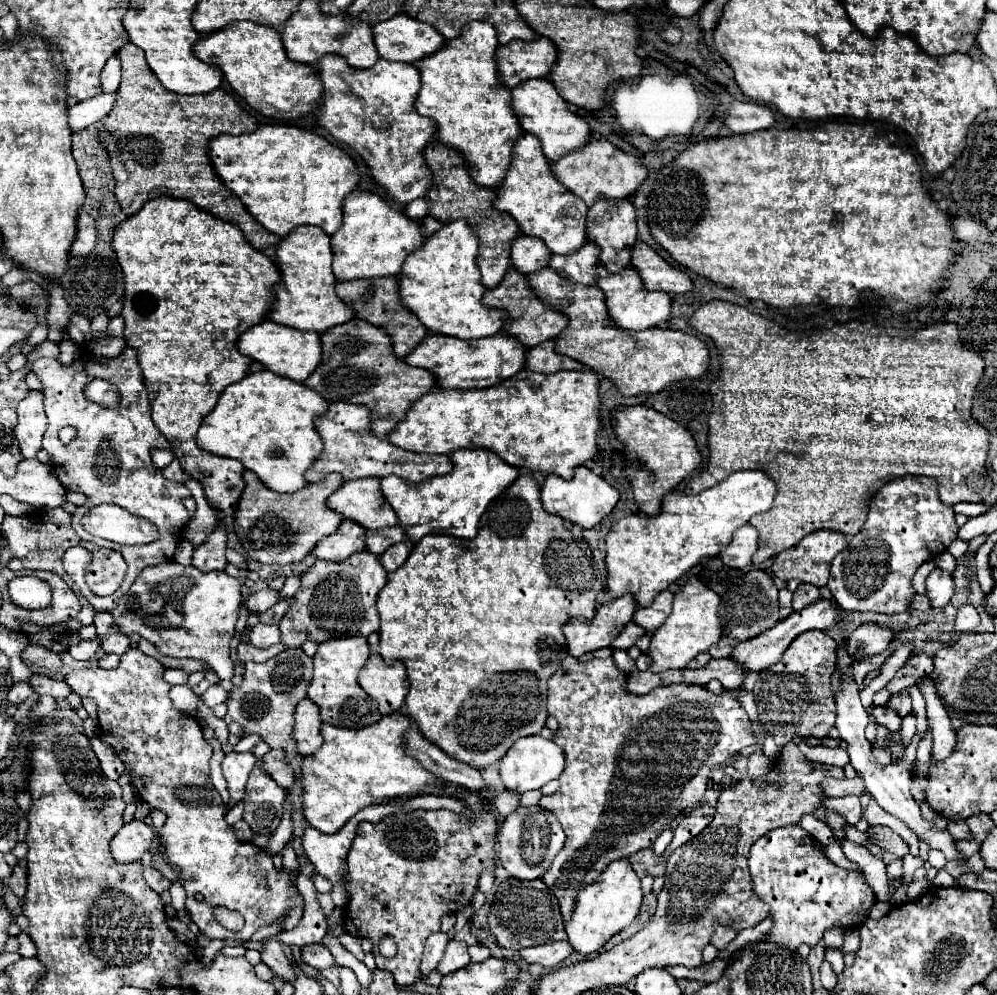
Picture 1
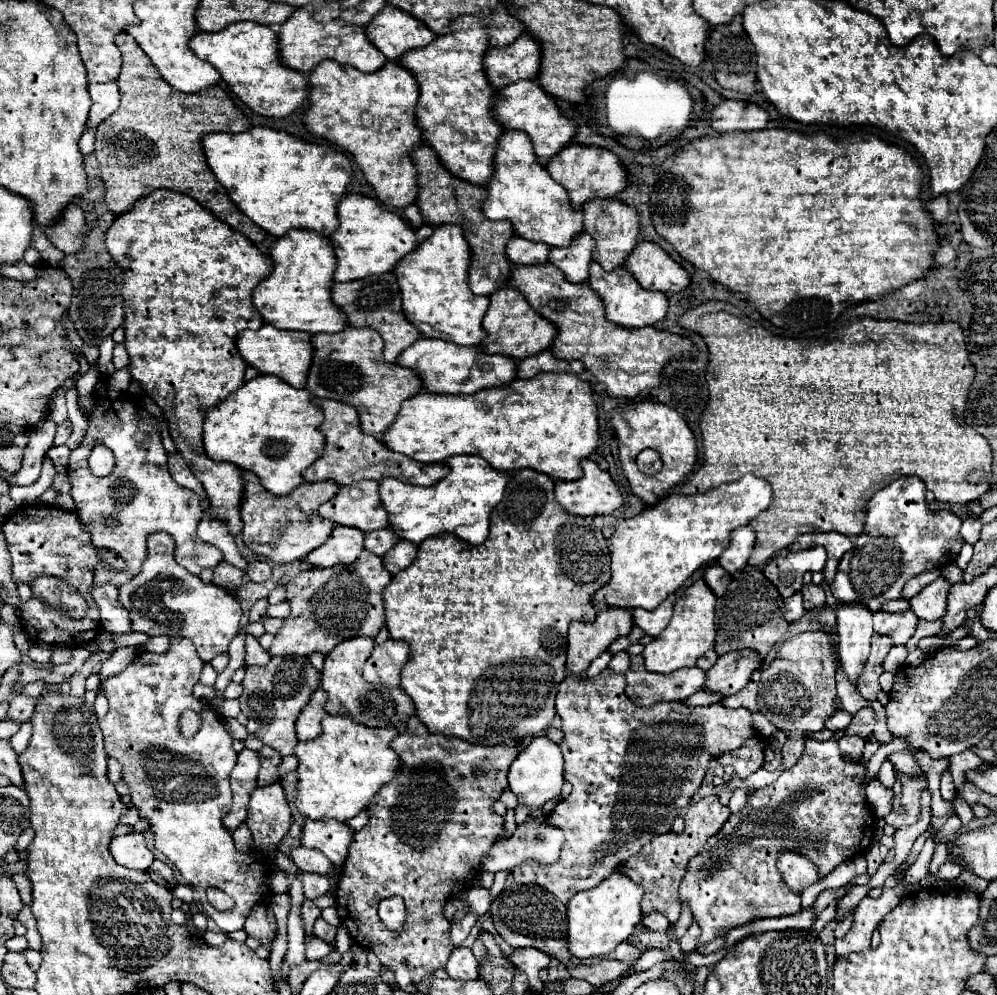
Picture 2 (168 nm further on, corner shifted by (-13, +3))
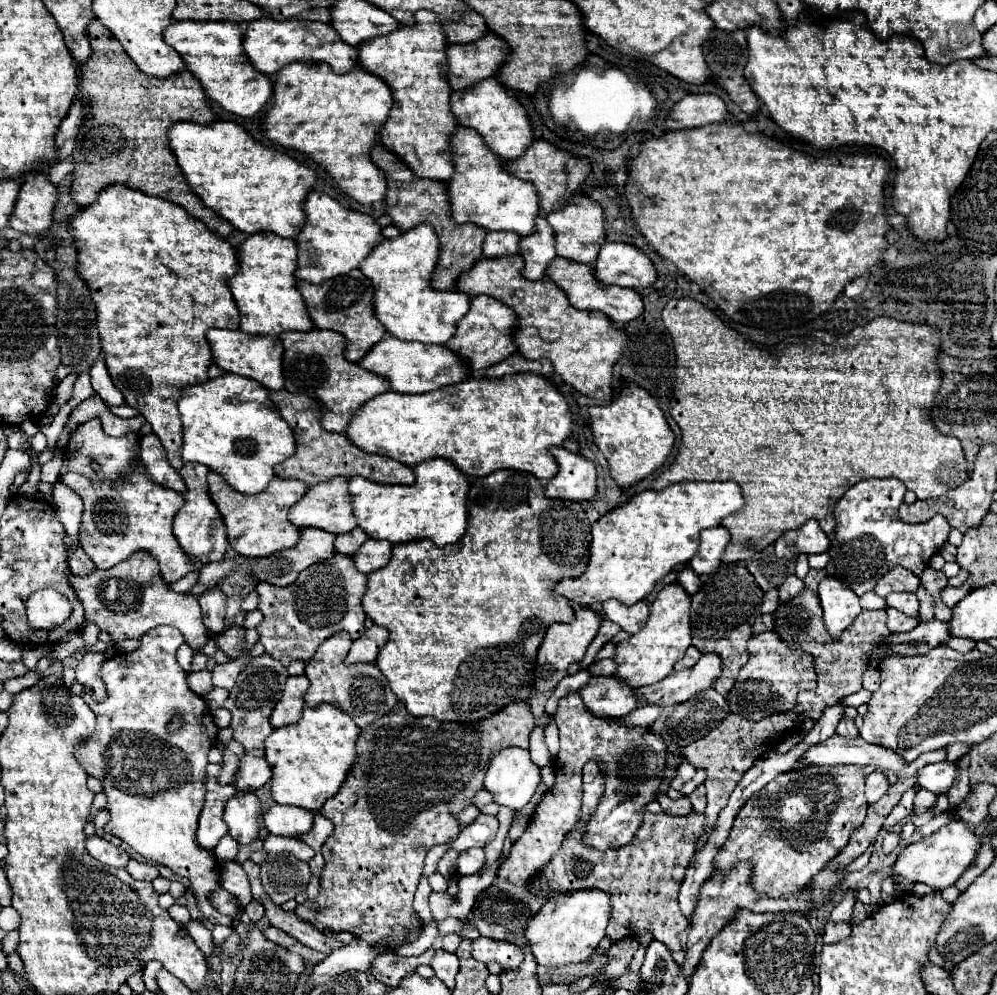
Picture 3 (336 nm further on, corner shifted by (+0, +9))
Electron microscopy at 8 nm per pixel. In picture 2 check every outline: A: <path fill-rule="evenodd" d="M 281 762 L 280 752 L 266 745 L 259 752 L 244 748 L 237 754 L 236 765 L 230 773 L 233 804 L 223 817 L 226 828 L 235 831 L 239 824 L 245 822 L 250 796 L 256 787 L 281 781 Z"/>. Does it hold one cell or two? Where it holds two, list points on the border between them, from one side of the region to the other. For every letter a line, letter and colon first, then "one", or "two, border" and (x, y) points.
A: two, border (259, 752), (260, 767), (256, 776), (258, 786)

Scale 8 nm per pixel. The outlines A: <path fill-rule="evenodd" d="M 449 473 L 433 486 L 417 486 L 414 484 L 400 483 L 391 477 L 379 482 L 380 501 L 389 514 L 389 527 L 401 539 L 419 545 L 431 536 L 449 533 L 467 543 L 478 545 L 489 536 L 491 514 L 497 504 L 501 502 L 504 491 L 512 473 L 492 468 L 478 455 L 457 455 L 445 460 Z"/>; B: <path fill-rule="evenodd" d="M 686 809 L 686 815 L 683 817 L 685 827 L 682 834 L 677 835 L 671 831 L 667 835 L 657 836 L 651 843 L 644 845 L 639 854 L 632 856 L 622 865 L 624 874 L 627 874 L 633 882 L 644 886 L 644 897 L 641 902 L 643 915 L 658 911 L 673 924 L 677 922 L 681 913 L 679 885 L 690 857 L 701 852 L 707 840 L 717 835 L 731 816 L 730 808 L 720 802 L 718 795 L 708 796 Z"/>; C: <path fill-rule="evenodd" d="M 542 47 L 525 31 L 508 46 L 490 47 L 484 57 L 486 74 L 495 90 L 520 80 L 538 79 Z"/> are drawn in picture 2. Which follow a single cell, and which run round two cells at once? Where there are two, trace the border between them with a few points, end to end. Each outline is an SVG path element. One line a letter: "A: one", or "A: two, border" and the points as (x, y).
A: one
B: one
C: one

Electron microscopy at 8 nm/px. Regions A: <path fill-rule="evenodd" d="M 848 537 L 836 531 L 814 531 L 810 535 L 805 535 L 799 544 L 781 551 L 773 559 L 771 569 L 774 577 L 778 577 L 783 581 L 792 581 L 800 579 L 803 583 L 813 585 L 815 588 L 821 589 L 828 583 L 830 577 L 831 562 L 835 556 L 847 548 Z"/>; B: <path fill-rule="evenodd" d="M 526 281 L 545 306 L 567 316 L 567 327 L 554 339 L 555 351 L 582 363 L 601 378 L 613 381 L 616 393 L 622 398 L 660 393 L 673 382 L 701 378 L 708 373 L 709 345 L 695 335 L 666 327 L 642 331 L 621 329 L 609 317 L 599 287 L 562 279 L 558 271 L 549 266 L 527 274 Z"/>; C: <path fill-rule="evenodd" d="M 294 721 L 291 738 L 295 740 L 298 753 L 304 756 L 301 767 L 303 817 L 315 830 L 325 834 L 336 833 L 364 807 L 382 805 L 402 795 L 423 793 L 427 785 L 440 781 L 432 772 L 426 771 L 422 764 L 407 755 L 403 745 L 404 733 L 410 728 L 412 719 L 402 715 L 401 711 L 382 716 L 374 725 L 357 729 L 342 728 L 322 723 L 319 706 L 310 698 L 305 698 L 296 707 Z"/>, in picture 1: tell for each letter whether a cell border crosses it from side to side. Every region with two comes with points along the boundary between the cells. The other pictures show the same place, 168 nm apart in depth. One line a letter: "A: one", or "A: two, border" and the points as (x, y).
A: one
B: one
C: two, border (322, 723), (319, 728), (322, 743), (313, 753), (304, 756)

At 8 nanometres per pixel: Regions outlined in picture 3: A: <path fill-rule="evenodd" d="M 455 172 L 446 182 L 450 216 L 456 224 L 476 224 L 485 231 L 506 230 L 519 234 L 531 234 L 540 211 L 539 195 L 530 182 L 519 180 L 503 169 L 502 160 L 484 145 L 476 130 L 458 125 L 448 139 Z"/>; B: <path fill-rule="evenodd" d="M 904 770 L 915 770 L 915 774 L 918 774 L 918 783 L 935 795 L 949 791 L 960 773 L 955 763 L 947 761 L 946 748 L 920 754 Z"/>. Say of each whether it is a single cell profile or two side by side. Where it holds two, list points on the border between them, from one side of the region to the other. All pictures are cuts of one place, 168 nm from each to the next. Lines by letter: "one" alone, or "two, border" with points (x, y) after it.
A: one
B: two, border (946, 761), (924, 765), (918, 773)

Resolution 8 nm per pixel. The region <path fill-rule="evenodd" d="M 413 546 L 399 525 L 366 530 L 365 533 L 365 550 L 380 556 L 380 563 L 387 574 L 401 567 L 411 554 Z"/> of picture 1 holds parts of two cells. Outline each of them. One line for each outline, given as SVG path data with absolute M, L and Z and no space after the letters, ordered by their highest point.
M401 526L386 527L375 530L366 530L365 533L365 550L374 555L380 556L391 545L396 545L407 540L405 531Z
M405 540L396 545L391 545L383 554L380 555L380 563L384 570L388 573L395 571L401 567L401 564L409 557L414 544Z

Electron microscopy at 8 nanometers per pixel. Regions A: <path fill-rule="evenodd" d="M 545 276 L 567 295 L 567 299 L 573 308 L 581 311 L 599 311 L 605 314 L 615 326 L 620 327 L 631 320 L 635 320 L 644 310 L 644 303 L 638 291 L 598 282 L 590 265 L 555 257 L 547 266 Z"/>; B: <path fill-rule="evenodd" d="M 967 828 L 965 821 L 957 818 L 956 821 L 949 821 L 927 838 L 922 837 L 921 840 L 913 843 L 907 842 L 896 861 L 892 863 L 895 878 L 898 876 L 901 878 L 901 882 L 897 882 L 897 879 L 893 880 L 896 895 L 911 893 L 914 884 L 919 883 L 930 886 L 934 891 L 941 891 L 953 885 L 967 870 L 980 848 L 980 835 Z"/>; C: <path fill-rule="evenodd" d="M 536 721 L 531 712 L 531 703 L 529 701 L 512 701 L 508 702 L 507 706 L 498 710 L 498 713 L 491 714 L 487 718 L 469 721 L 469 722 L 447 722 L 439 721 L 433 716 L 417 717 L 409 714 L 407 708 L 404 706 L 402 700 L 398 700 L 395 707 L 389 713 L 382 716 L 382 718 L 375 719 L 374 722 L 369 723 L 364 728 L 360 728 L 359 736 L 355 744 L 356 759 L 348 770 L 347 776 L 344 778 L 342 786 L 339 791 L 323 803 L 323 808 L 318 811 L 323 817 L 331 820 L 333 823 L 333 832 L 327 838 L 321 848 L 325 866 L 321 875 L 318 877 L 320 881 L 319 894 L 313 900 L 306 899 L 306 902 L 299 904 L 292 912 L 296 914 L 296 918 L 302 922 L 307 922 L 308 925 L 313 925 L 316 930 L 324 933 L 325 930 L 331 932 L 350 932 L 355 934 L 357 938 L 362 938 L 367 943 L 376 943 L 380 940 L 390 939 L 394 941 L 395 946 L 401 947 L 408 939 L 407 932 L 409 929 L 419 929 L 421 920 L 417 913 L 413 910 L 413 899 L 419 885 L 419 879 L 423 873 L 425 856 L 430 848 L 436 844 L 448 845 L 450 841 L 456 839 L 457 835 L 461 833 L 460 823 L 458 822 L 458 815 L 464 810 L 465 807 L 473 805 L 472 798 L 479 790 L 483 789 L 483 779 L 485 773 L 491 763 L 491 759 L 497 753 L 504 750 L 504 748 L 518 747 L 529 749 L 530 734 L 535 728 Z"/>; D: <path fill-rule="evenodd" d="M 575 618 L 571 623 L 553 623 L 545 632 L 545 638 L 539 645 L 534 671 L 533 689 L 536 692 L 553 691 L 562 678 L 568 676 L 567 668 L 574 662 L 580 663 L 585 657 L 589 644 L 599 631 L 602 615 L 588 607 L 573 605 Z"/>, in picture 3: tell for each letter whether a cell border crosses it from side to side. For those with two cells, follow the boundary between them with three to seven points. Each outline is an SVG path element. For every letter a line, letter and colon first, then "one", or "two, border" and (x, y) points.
A: one
B: one
C: one
D: one

